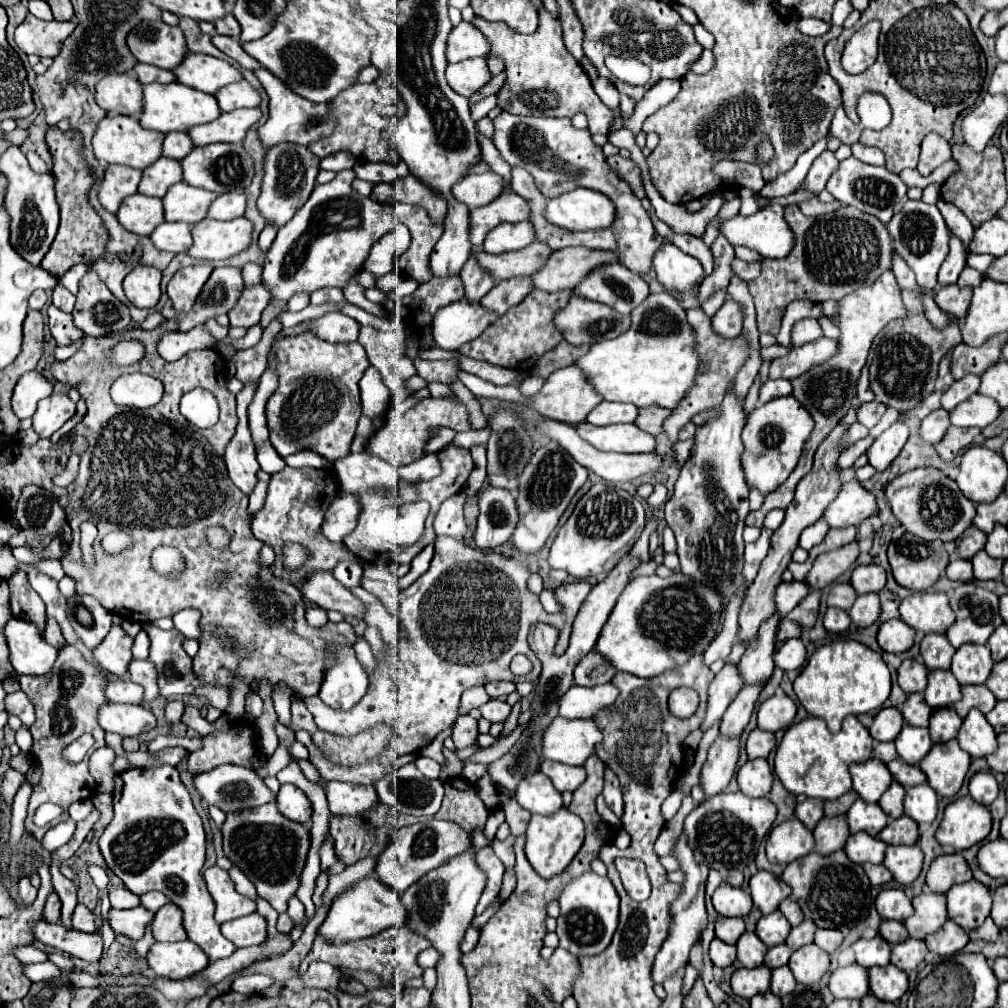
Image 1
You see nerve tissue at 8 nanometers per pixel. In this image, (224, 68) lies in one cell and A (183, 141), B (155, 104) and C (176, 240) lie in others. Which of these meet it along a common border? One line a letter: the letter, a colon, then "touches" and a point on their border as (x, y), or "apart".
A: apart
B: touches (194, 88)
C: apart

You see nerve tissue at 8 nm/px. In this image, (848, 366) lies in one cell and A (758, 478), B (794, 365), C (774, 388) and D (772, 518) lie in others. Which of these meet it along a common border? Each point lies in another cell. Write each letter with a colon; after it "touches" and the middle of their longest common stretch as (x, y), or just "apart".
A: touches (804, 442)
B: touches (819, 363)
C: touches (792, 387)
D: touches (768, 512)

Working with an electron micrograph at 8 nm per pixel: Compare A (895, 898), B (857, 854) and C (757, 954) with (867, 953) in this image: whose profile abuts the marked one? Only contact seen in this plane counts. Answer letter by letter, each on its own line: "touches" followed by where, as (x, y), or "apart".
A: apart
B: apart
C: apart

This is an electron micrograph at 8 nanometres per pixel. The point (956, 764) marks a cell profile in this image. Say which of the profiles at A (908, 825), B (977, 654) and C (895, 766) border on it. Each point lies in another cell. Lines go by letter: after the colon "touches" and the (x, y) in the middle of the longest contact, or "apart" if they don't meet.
A: apart
B: apart
C: touches (924, 773)

